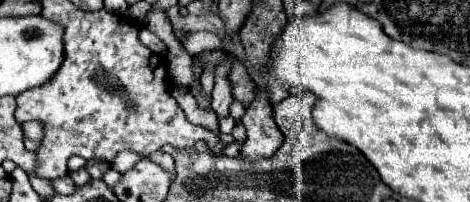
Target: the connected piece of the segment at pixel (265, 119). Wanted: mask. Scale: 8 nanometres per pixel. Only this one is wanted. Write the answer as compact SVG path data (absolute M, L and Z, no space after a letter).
M260 87L258 97L254 99L254 103L250 103L246 115L242 117L242 125L246 129L246 139L240 147L240 155L248 161L272 157L284 141L284 135L274 123L272 105L260 91Z

